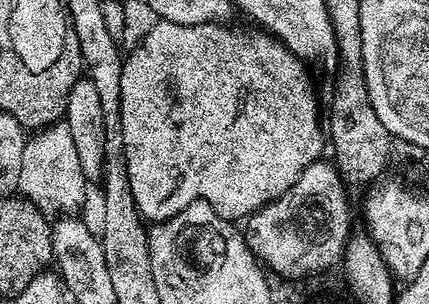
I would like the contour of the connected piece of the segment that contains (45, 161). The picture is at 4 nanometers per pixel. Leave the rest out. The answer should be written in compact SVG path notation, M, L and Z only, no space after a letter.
M66 121L48 125L28 139L21 158L18 183L18 193L22 197L34 202L38 209L44 212L55 210L57 214L71 214L78 211L77 208L84 202L87 187L89 187L89 181L81 170L77 146Z

